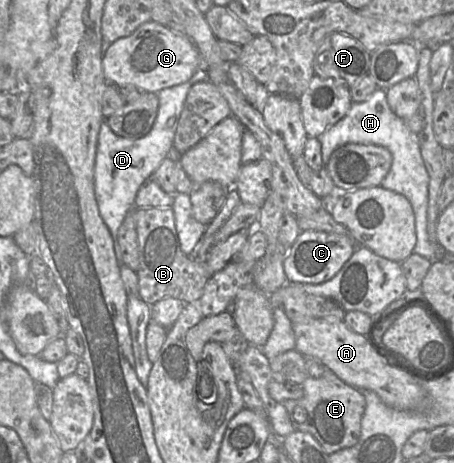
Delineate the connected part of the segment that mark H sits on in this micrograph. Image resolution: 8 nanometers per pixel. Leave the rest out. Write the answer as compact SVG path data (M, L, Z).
M377 88L366 100L353 103L348 113L318 139L321 143L324 166L337 148L349 143L383 146L391 152L392 165L380 186L399 193L409 200L415 215L417 236L414 253L431 261L435 260L435 252L427 233L429 174L421 156L419 136L408 128L404 119L392 112L387 102L386 90Z

